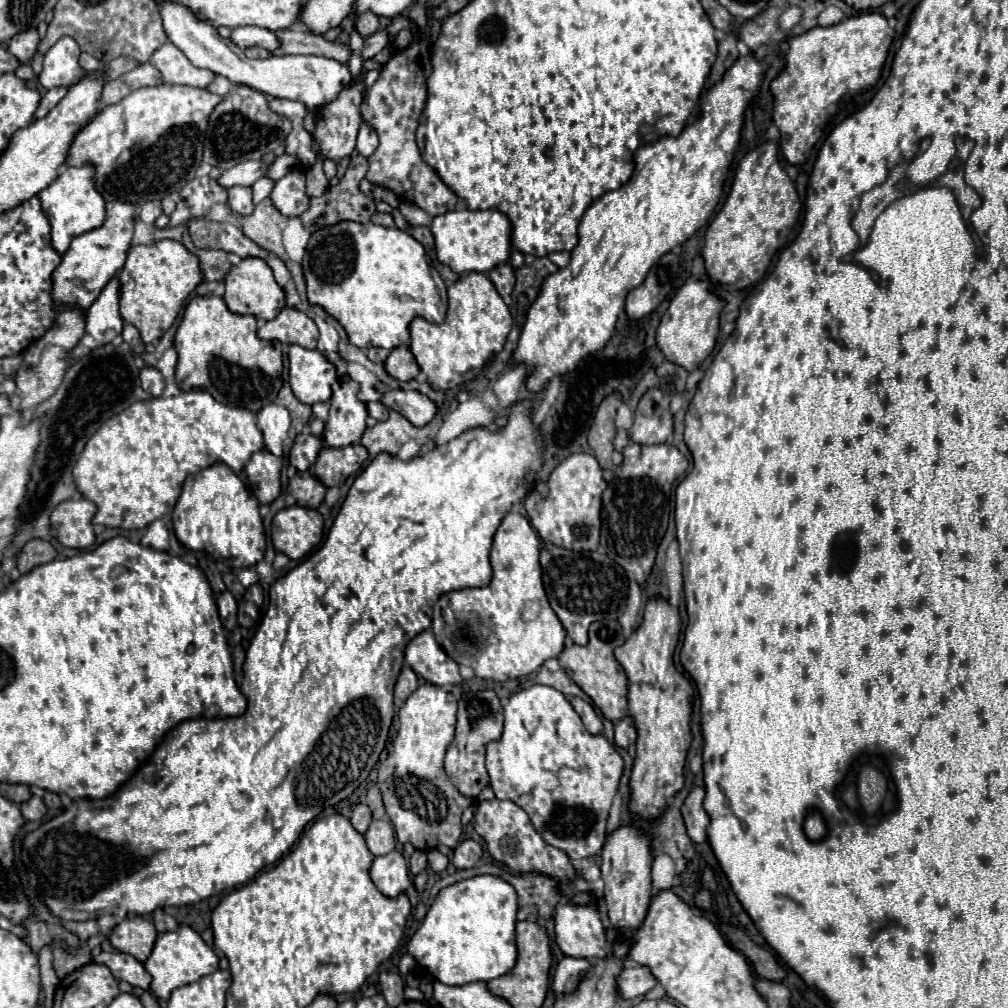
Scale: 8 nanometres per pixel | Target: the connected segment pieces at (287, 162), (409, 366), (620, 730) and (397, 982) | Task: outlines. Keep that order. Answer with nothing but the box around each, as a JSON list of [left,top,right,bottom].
[[268,155,296,181],[384,345,420,381],[614,717,636,749],[380,971,404,1007]]

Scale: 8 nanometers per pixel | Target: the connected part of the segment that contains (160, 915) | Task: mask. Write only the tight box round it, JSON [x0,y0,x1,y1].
[152,909,176,933]

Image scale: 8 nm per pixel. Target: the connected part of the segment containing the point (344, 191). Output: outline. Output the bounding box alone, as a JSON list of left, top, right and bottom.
[300,153,376,233]

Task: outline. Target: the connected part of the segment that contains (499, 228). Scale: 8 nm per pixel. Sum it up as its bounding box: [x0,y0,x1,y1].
[430,209,510,273]

